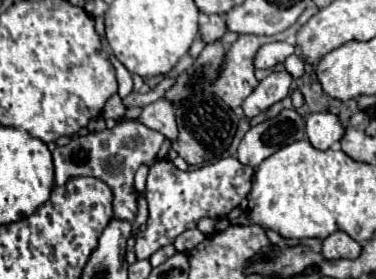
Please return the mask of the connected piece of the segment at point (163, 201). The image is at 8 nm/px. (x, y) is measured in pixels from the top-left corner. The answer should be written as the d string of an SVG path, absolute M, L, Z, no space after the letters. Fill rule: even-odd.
M233 156L185 172L175 168L175 164L167 158L157 160L147 174L149 218L147 218L147 228L137 234L137 244L135 244L137 258L145 260L159 248L173 244L179 234L195 228L201 218L213 218L213 220L227 218L227 214L233 208L237 208L239 202L249 194L251 174L253 168L241 164Z

